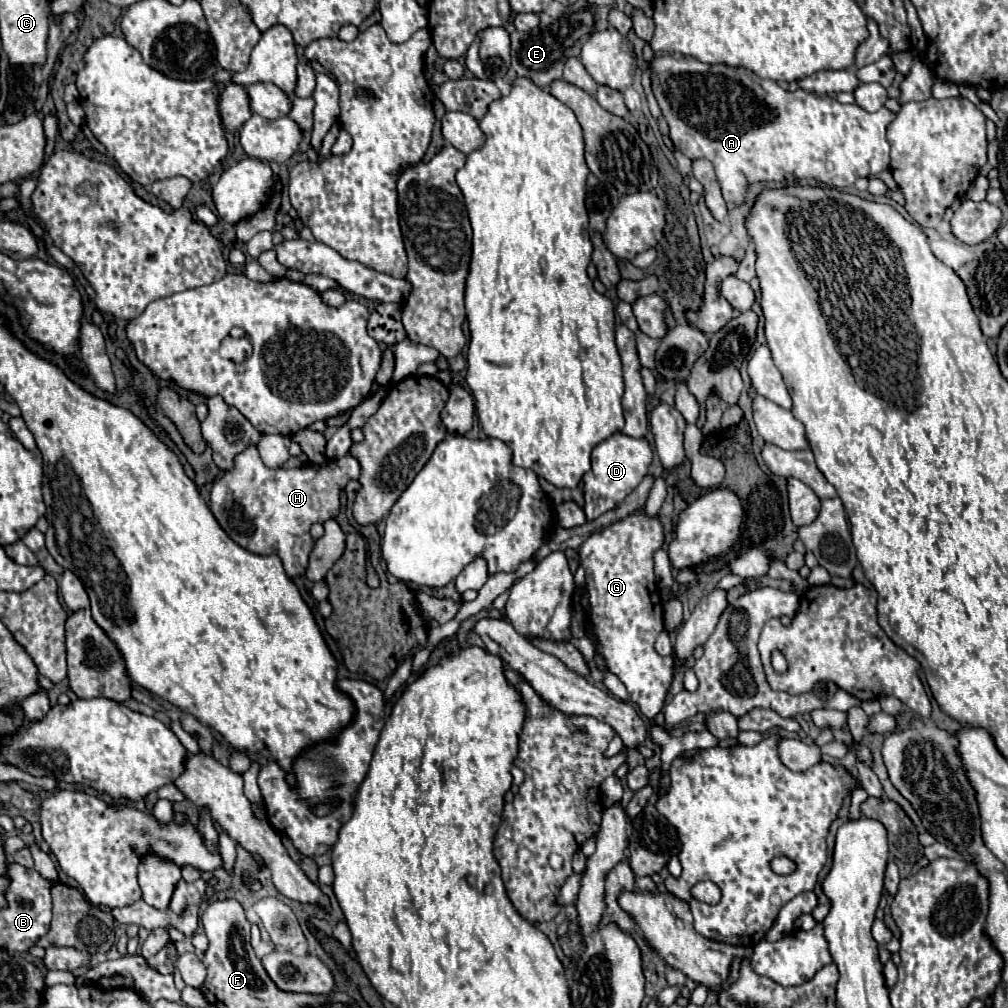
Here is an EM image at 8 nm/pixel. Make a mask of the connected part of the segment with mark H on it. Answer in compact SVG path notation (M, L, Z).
M249 445L235 457L233 469L225 471L211 487L209 509L223 531L243 549L259 555L277 553L289 577L303 575L307 557L313 549L309 529L313 523L325 523L339 513L339 495L351 479L361 473L359 461L351 453L319 465L305 465L297 469L267 469L255 445Z

